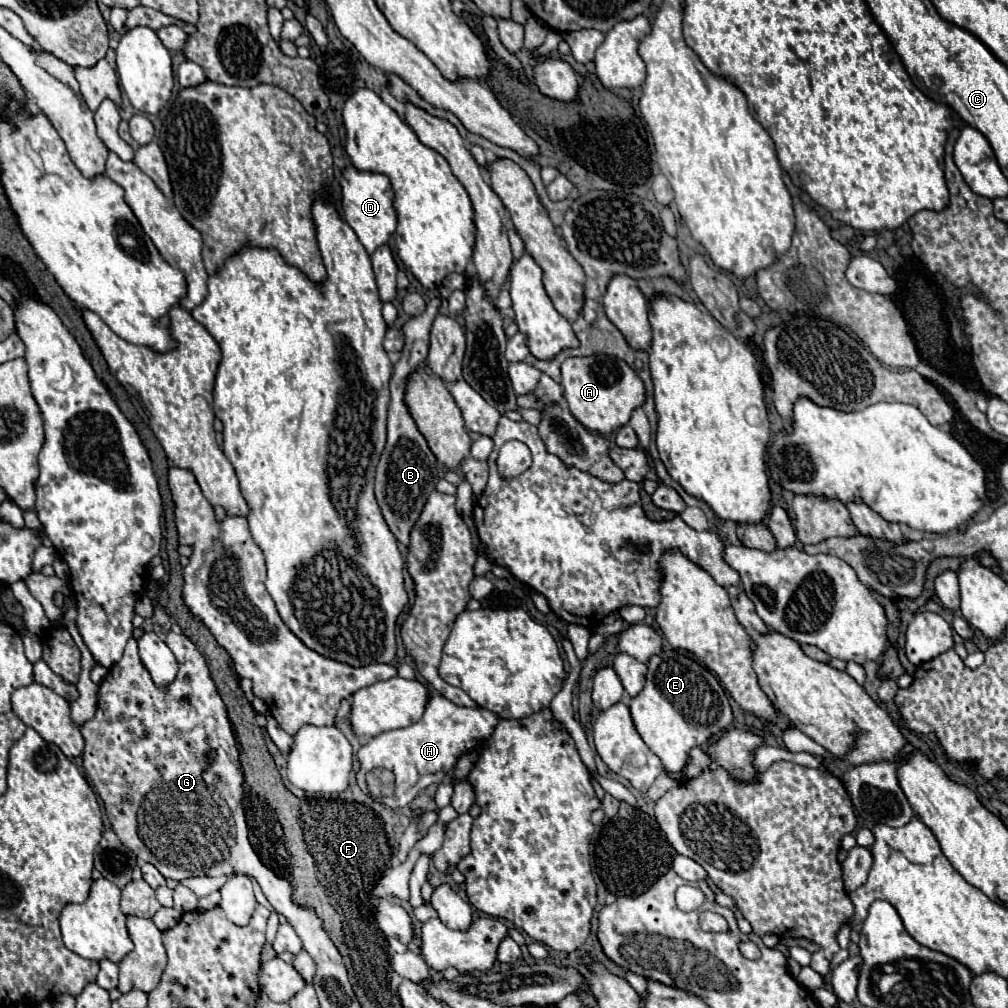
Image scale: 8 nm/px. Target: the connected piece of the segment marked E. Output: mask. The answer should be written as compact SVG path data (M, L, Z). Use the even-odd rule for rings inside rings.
M673 650L663 652L653 656L647 668L645 688L629 704L631 716L639 736L661 758L665 770L681 772L687 766L691 748L705 746L713 736L731 726L731 706L719 680L683 654Z

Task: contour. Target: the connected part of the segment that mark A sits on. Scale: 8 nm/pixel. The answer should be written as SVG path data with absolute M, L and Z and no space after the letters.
M605 354L567 358L561 364L561 386L571 414L583 426L599 434L609 434L619 426L625 426L633 410L645 402L641 378L627 366L627 362Z

